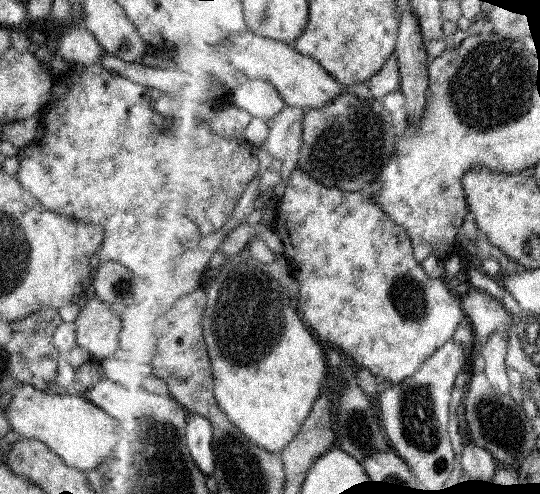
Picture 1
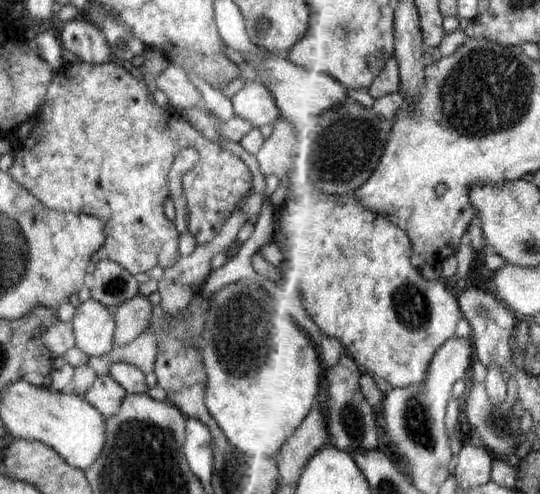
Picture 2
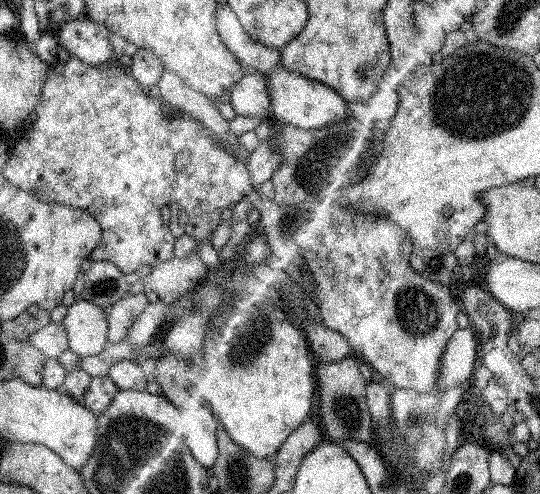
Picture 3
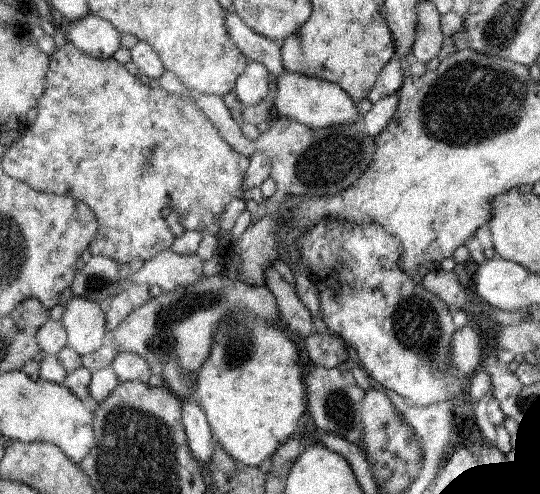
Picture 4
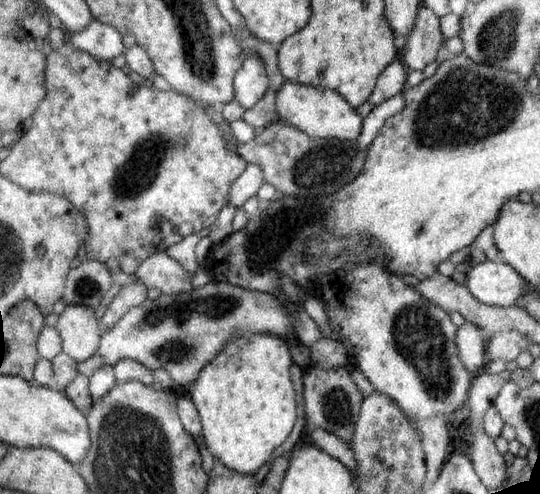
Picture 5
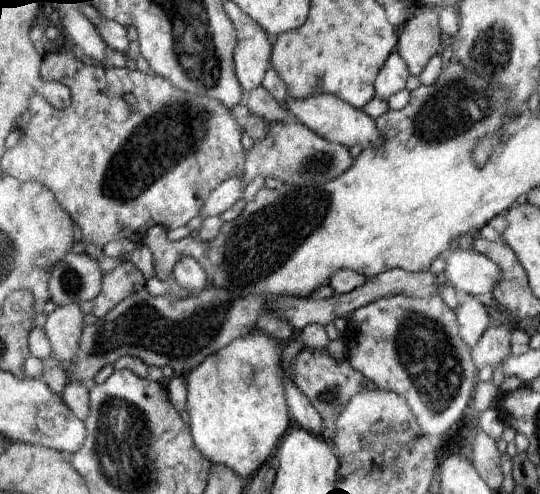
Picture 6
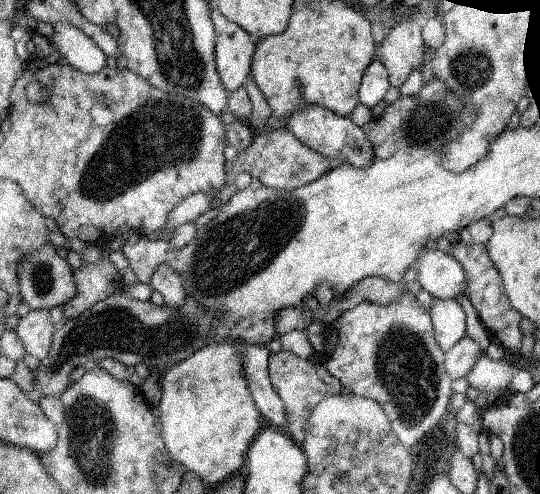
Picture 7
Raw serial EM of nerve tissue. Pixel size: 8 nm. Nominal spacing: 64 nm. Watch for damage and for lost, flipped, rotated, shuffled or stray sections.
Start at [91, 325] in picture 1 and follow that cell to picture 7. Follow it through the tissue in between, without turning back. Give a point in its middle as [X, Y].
[36, 331]

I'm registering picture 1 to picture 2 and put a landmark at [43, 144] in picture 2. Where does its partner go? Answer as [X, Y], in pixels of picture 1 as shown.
[43, 145]

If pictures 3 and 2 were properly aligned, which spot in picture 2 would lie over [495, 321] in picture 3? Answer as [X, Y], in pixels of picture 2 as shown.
[493, 321]

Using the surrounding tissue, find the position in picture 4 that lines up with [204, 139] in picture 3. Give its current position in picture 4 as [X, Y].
[207, 134]

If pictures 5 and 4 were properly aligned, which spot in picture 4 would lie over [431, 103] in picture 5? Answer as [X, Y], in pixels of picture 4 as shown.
[432, 99]

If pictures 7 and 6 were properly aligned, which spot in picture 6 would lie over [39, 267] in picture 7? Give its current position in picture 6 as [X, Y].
[60, 266]

